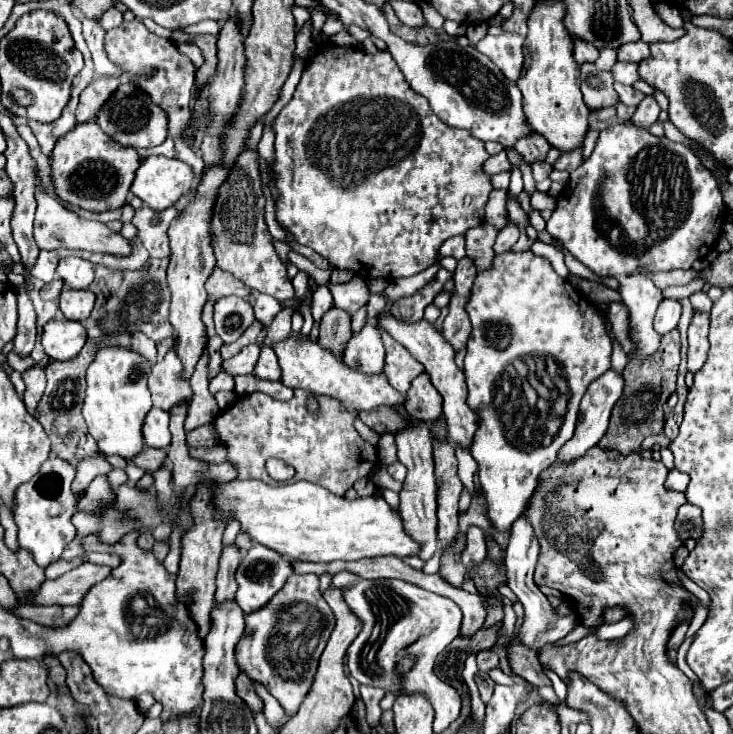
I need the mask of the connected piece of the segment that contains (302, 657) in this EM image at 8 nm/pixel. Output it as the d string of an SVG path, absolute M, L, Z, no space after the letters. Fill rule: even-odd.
M314 573L290 575L284 587L276 593L276 597L272 597L272 601L264 609L260 609L260 613L246 615L244 619L246 619L246 631L234 651L240 669L250 679L260 681L270 691L270 695L274 695L280 701L280 705L290 717L296 715L298 707L302 705L304 697L312 687L318 659L336 625L336 617L328 607L328 603L322 599L322 593L318 589L318 575ZM300 605L316 607L318 611L318 623L314 623L316 629L308 627L308 619L302 621L302 617L296 617Z

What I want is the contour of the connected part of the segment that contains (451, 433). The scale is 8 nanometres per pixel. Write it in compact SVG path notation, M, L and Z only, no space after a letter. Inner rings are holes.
M378 317L382 327L400 343L404 345L412 357L416 357L416 361L420 361L426 369L426 373L430 375L430 379L434 379L434 387L436 391L442 395L444 399L444 419L448 425L448 439L456 445L456 447L464 447L470 449L472 447L472 439L476 435L476 429L480 427L480 417L476 415L476 411L466 403L466 381L464 381L464 373L456 367L454 363L454 351L452 347L444 341L442 333L436 331L430 323L420 321L416 325L406 325L396 321L394 317Z

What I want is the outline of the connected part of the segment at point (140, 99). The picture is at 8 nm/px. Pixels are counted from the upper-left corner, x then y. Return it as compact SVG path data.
M126 81L108 97L108 101L100 107L94 121L116 143L124 147L134 147L134 149L146 149L146 147L156 147L166 139L168 115L148 97L148 93L144 93L142 89Z

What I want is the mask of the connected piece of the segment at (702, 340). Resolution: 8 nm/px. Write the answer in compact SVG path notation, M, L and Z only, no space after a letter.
M694 313L688 329L688 371L696 373L706 361L708 353L708 315Z

